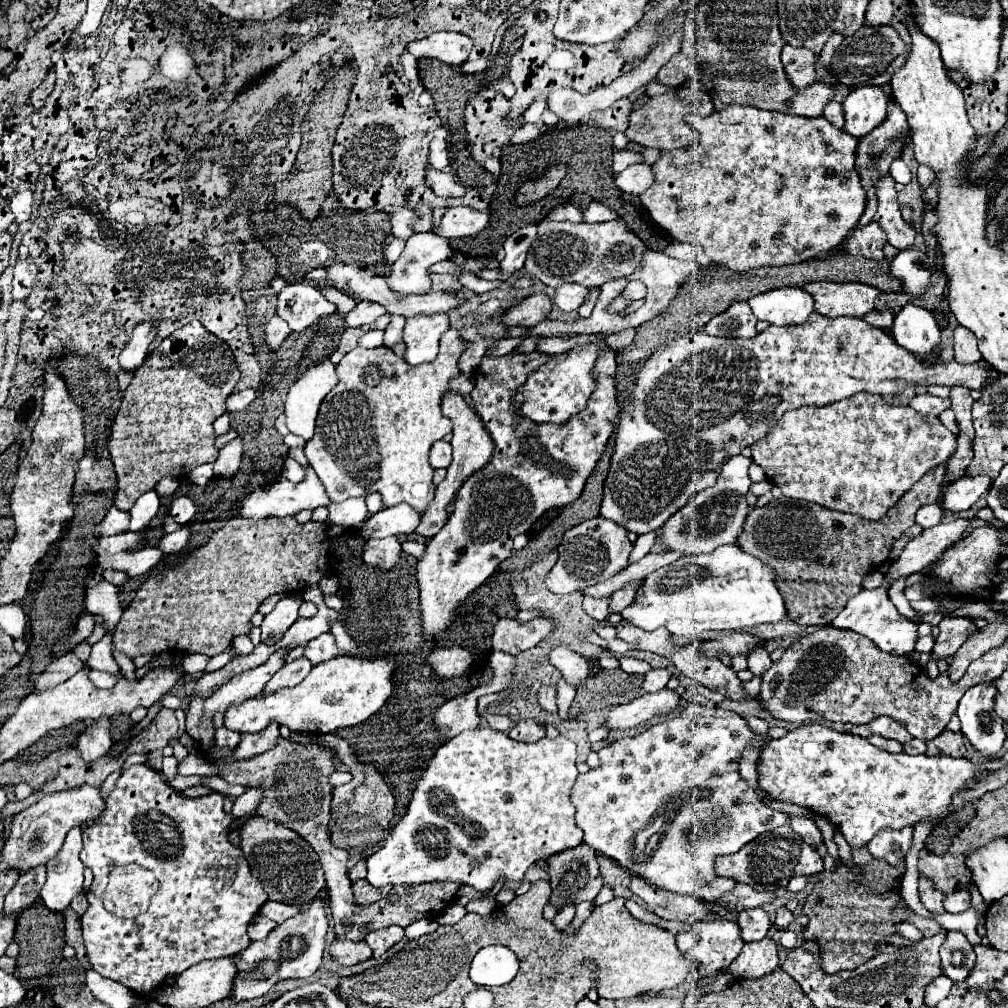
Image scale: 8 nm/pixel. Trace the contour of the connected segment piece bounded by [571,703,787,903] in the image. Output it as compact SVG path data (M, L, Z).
M689 703L677 717L657 723L637 737L619 739L601 749L597 753L601 767L579 775L571 793L577 807L577 825L585 833L585 843L659 889L713 903L737 885L733 879L715 873L715 857L731 855L759 833L773 831L787 823L785 813L769 809L777 800L765 801L768 806L765 807L757 793L741 779L739 771L733 771L739 765L737 755L732 759L729 771L729 753L743 755L745 745L753 735L755 733L747 727L745 719L737 713Z

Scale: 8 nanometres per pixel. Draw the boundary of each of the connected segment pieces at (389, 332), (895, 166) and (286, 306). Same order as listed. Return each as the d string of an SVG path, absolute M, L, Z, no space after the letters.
M393 315L391 317L391 323L387 325L385 329L385 345L391 347L395 343L401 343L401 331L403 331L403 325L405 325L405 319L399 317L399 315Z
M899 157L899 159L895 159L893 163L891 163L891 177L897 181L897 183L901 183L901 185L907 185L909 181L911 181L911 173L909 173L909 167L905 165L905 161Z
M307 283L285 285L277 297L275 313L285 319L291 331L303 331L319 317L333 315L337 307L329 303L317 287Z

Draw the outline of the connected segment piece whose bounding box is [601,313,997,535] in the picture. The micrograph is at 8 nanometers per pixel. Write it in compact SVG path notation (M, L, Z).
M813 313L811 317L807 317L807 325L789 325L787 329L769 325L755 339L723 339L723 337L711 337L705 331L691 333L685 337L675 337L671 343L657 349L643 365L639 365L637 375L635 375L635 387L631 389L629 399L623 401L623 413L619 417L619 429L617 429L617 439L615 439L615 453L613 453L611 469L609 469L609 475L605 481L605 495L601 501L601 517L613 519L615 523L623 525L629 533L635 533L635 535L643 535L643 533L661 529L663 523L667 521L667 517L677 513L677 509L681 509L695 493L715 485L715 481L719 477L719 469L729 461L729 457L739 455L745 447L751 447L755 441L759 441L769 431L769 423L779 419L789 409L797 409L803 405L829 405L829 403L841 401L845 397L851 397L859 391L893 395L905 387L929 387L929 385L945 385L945 387L961 385L967 389L983 389L983 385L989 385L995 379L997 379L997 371L985 361L979 361L973 365L961 365L957 361L943 363L939 359L939 363L935 363L935 365L923 365L919 359L915 359L911 353L907 353L903 347L899 347L891 337L887 337L881 329L865 323L863 319L855 319L855 317L831 319L831 317L821 317L819 313Z

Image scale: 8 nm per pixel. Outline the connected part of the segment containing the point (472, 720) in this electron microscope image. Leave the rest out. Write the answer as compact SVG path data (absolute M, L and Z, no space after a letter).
M473 691L447 701L441 709L443 709L443 715L437 715L435 723L437 727L441 727L439 733L447 737L455 737L461 731L475 729L481 721L481 715L477 711L477 697L473 695Z

